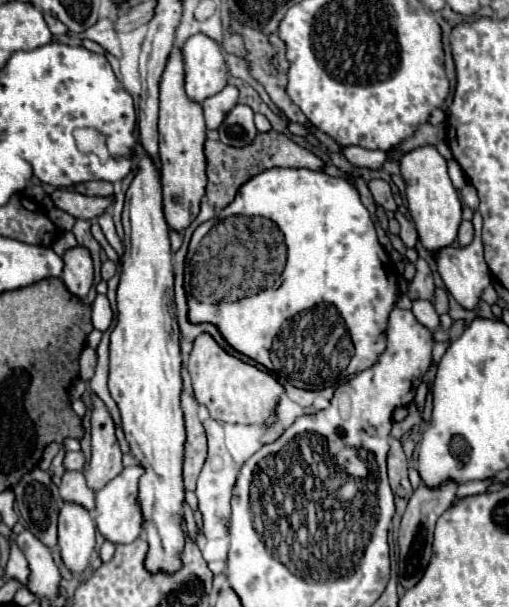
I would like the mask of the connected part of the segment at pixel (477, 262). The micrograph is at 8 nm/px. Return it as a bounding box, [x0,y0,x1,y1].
[436,211,490,311]

